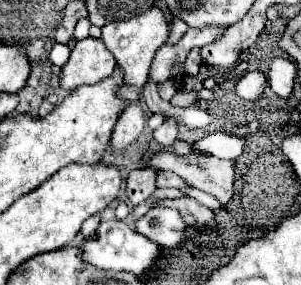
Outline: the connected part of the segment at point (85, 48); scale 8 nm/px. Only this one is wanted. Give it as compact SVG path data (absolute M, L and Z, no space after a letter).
M82 39L70 53L68 63L60 73L60 89L74 91L86 83L98 83L112 75L116 67L114 55L100 39Z

